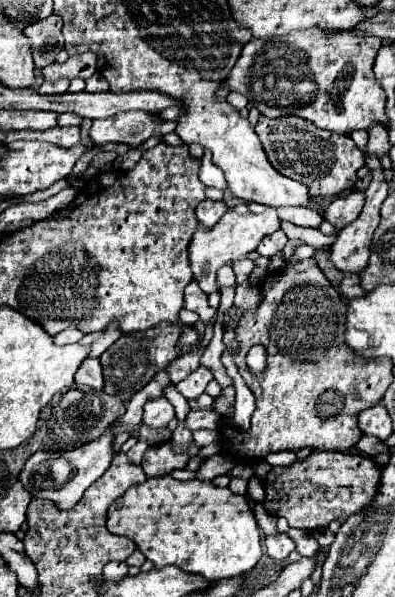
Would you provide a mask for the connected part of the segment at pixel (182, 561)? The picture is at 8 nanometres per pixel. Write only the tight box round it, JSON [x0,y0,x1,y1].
[107,475,263,581]

